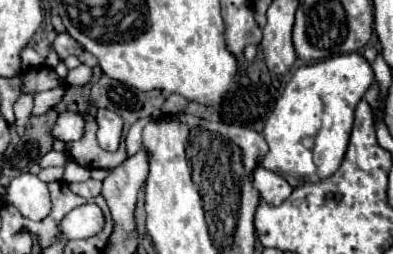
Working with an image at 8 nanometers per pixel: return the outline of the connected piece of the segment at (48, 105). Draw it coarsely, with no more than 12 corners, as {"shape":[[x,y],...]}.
{"shape":[[65,87],[35,93],[33,115],[53,109]]}

